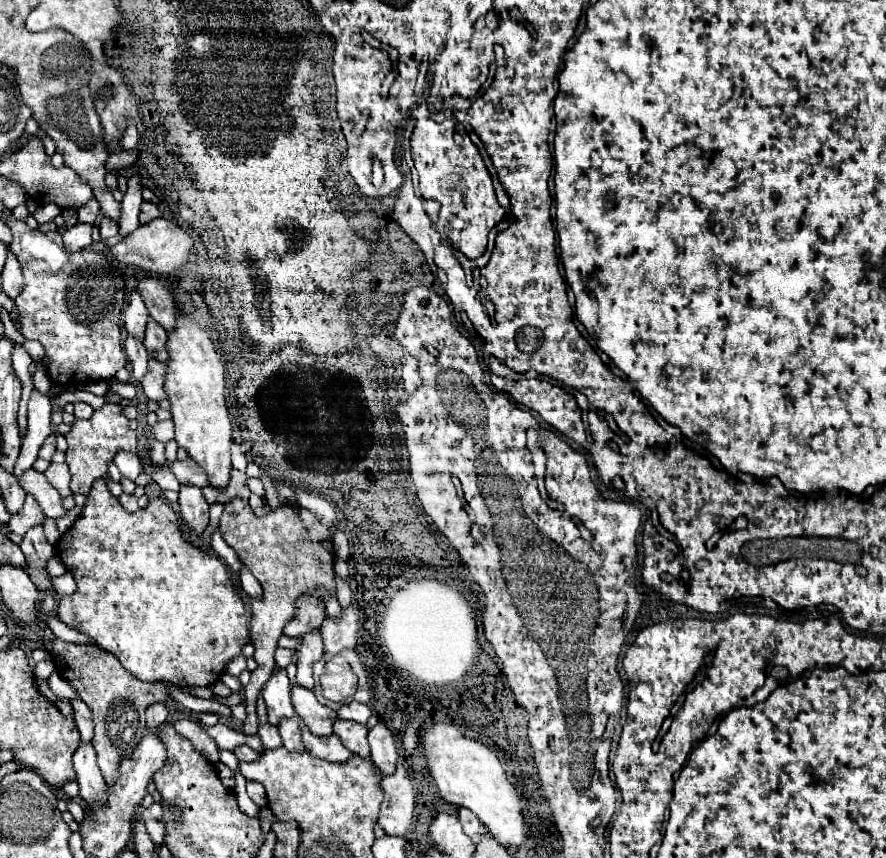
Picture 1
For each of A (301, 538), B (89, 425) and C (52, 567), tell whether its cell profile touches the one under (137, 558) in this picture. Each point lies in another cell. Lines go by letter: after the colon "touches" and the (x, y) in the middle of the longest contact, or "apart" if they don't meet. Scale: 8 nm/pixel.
A: touches (249, 625)
B: touches (92, 484)
C: touches (62, 562)

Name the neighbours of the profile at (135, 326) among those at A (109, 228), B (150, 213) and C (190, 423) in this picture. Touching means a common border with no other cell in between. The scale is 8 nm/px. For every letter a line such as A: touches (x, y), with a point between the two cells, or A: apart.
A: apart
B: apart
C: apart

